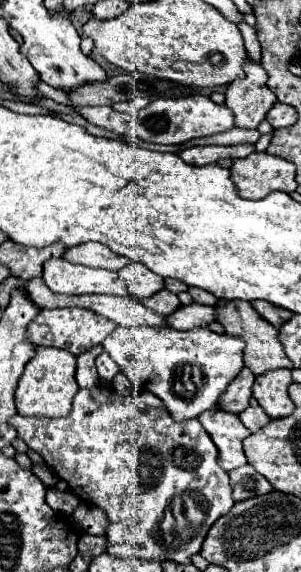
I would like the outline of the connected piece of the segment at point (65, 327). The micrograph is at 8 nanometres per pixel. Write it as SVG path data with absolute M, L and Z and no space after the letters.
M43 309L33 323L29 325L29 339L35 345L43 345L43 347L59 347L65 349L73 355L81 355L85 351L89 351L91 347L103 343L103 339L107 335L111 335L115 329L115 323L89 311L89 309Z

